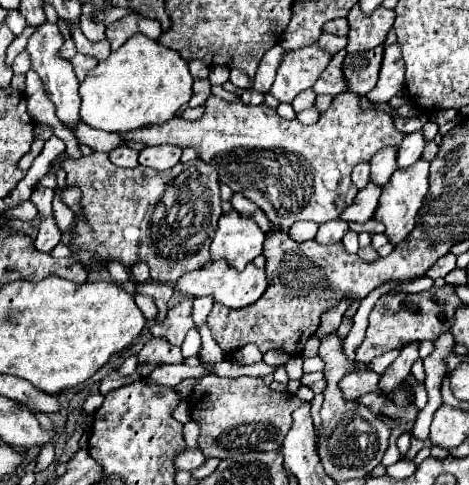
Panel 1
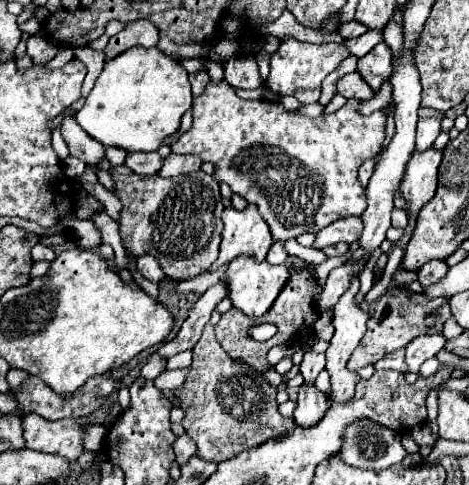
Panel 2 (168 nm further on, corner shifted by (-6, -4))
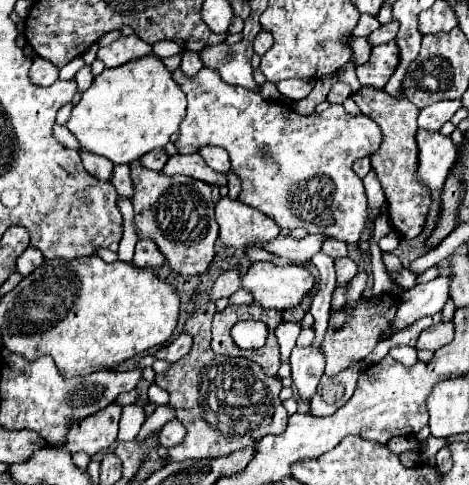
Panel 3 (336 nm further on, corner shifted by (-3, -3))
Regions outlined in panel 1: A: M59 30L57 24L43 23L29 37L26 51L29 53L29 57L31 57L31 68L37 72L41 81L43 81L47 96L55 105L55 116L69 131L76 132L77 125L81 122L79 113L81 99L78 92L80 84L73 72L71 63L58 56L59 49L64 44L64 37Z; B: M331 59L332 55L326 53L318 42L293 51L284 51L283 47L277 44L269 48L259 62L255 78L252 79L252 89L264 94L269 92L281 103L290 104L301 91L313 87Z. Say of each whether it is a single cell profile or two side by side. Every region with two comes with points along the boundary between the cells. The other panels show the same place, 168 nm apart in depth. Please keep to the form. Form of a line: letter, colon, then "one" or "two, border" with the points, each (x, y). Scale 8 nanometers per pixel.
A: one
B: two, border (284, 51), (276, 67), (269, 91)

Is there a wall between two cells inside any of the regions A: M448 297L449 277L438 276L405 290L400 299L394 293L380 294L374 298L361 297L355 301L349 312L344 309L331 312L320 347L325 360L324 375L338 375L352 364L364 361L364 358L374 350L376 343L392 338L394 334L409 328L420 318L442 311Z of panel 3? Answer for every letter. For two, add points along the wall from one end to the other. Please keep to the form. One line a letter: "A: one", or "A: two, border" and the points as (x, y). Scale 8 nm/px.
A: two, border (400, 298), (395, 314), (389, 323), (389, 328), (379, 335), (380, 340)

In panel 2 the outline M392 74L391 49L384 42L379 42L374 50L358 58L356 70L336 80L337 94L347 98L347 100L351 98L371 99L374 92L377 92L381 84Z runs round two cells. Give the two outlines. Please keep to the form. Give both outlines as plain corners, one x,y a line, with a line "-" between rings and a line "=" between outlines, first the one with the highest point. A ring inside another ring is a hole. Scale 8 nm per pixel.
379,42
374,50
358,58
356,71
371,90
377,92
381,84
392,76
392,52
384,42
=
356,70
336,80
335,87
337,94
347,98
347,100
351,98
367,100
374,95
374,91
371,90
371,87
365,83
365,80
361,78

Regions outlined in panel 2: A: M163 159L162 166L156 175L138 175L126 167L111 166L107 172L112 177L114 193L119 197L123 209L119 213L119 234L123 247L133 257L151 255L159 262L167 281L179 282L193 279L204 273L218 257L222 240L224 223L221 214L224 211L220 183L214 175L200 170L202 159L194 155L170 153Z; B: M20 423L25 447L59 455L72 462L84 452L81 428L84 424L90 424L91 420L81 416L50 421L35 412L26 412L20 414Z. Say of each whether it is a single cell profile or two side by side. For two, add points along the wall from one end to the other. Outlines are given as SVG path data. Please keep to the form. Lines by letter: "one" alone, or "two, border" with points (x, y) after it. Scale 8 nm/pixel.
A: two, border (199, 170), (191, 170), (169, 177), (158, 174)
B: one

